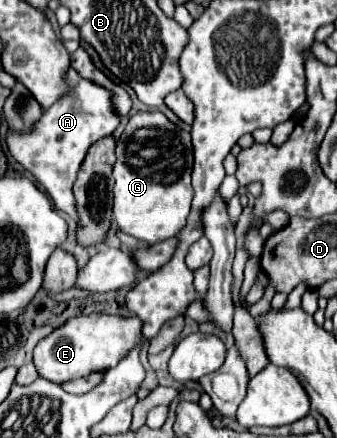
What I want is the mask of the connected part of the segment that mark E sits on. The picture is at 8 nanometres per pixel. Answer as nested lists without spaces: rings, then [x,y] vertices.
[[[92,313],[86,317],[68,319],[62,327],[54,329],[48,337],[44,337],[36,345],[34,365],[40,377],[54,383],[72,381],[96,371],[108,371],[140,341],[142,335],[140,329],[142,329],[142,321],[138,317]]]

